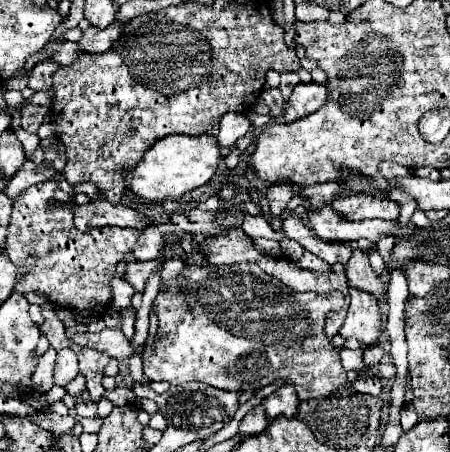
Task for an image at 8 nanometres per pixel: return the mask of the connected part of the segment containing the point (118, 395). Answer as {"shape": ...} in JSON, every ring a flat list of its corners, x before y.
{"shape":[[117,387,112,391,107,390,103,396,113,402,114,406,133,404,135,401,134,393,127,387]]}

